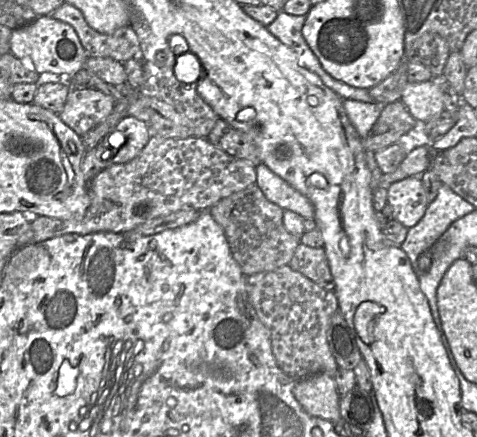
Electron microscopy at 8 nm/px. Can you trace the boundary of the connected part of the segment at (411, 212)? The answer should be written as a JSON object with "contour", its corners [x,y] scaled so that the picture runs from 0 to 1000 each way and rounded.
{"contour":[[[862,403],[820,421],[811,465],[824,478],[828,503],[855,524],[870,517],[899,469],[883,405]]]}

